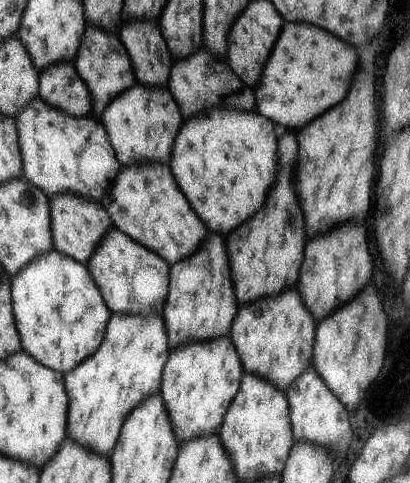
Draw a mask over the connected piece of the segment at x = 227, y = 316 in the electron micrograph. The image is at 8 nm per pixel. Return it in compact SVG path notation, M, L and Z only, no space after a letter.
M209 230L198 251L170 265L169 277L169 291L162 314L171 350L187 343L230 335L231 323L239 305L231 279L226 235Z

